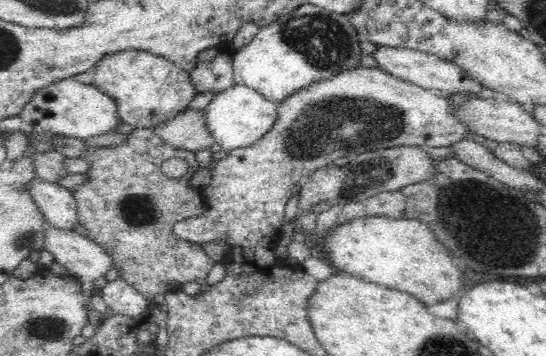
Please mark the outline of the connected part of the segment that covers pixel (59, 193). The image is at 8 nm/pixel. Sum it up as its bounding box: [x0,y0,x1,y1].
[28,178,79,231]

